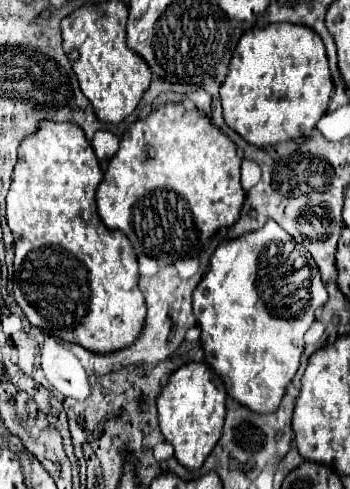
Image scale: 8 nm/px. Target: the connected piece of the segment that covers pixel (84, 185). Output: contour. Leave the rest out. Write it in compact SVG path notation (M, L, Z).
M44 120L38 124L38 130L34 134L26 136L26 140L18 148L18 162L14 166L12 186L10 186L10 192L6 196L6 220L8 220L8 226L14 234L14 252L16 252L16 258L14 258L14 298L16 298L18 306L24 310L28 322L32 326L46 330L50 336L56 336L58 340L76 342L82 348L88 348L92 352L112 352L112 350L126 348L128 344L132 344L132 340L136 340L136 334L140 334L140 328L142 328L144 318L146 318L146 304L144 304L142 292L138 290L138 262L136 262L136 252L132 256L132 244L128 244L128 238L122 232L104 228L100 216L96 214L94 194L96 194L100 180L102 180L102 170L100 170L98 158L90 146L90 142L86 140L82 128L72 124L72 122Z

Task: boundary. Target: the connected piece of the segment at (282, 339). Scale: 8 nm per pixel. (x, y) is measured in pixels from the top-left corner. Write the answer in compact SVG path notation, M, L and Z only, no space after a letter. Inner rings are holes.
M266 220L260 230L222 242L210 258L208 272L194 290L192 306L202 330L206 364L222 378L228 394L254 412L272 412L280 406L286 386L294 378L304 352L304 334L314 322L314 312L326 304L328 292L316 262L286 230L274 220Z

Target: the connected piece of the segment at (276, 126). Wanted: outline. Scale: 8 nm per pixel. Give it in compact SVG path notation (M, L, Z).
M266 24L252 28L240 38L228 66L228 76L220 86L220 98L226 124L236 130L246 142L262 148L284 142L288 138L306 136L314 130L320 116L326 112L332 96L332 78L324 44L316 32L300 24Z

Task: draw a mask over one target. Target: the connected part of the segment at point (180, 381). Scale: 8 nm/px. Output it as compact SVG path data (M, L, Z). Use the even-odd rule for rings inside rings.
M190 362L190 364L180 366L168 378L166 386L160 390L156 398L160 430L166 442L174 446L174 456L184 468L188 470L200 468L206 456L216 446L222 434L224 416L226 416L224 402L226 402L226 390L204 362Z

